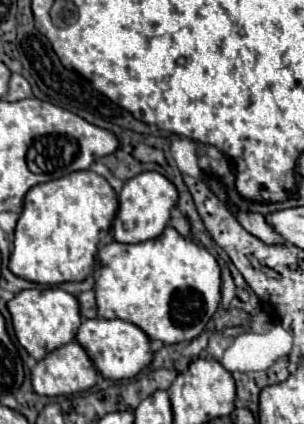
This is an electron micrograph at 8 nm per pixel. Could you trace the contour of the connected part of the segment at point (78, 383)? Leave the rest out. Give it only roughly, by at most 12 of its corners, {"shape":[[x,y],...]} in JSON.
{"shape":[[76,343],[50,351],[30,369],[36,395],[90,389],[98,371]]}

